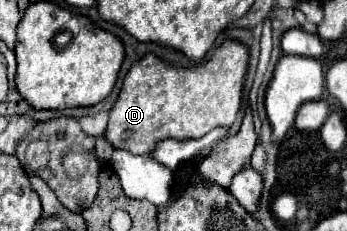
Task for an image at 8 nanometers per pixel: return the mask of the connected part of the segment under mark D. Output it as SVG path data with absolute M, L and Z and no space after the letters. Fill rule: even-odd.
M224 41L204 65L194 65L192 69L170 67L156 55L148 53L130 67L120 95L110 109L104 137L114 149L148 155L162 139L198 139L216 127L230 127L240 111L248 59L248 49L238 41Z

